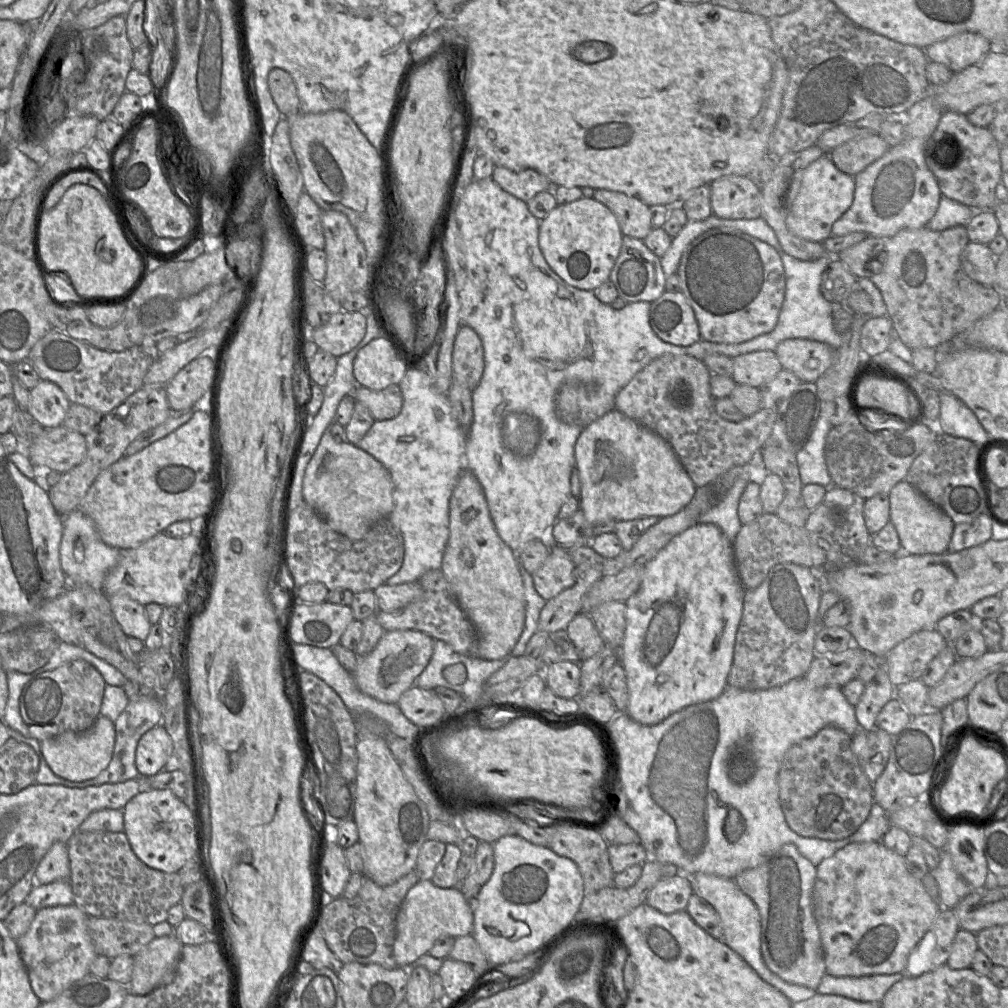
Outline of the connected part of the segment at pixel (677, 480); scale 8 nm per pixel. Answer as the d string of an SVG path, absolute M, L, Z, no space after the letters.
M616 409L582 429L575 444L575 468L581 484L579 509L592 525L605 519L672 516L689 504L697 489L663 437Z

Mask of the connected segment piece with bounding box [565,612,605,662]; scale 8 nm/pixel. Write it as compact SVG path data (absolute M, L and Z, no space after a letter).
M578 613L565 630L575 646L580 662L591 658L605 645L589 614Z

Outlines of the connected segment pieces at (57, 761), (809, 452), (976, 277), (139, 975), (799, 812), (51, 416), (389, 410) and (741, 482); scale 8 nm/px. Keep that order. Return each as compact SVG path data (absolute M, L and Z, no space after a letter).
M99 715L94 724L84 732L67 731L41 741L41 750L54 774L69 781L82 782L95 778L109 765L114 744L114 722Z
M820 415L810 439L796 453L803 486L807 484L819 484L829 488L833 485L824 456L826 437L831 427L828 420Z
M969 242L960 254L960 265L971 280L995 287L996 256L987 245Z
M175 935L155 937L133 956L129 993L146 995L170 984L176 973L182 944Z
M826 726L786 751L778 773L779 801L789 828L798 835L842 840L856 832L870 815L874 803L873 783L866 777L853 753L851 738L835 726Z
M39 380L30 390L27 412L44 428L53 428L63 424L69 406L70 401L58 385Z
M390 385L383 390L357 386L353 391L356 401L363 403L375 421L397 417L403 407L403 394L399 385Z
M745 478L737 479L726 497L698 518L699 523L711 523L718 526L733 542L733 547L734 540L742 527L738 516L738 505L749 481L750 479Z

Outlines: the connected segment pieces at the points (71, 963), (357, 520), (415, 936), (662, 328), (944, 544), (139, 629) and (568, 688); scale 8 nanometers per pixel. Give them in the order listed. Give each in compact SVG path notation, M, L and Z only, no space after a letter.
M75 904L42 908L36 911L28 931L16 940L30 986L41 1003L53 1000L71 984L89 974L90 965L97 954L87 928L88 917Z
M329 425L306 468L303 479L304 501L316 510L333 530L350 540L358 541L363 539L378 521L389 518L394 508L393 491L393 482L387 468L358 446L349 442L337 442L330 433Z
M431 880L418 881L402 901L396 917L396 938L393 957L398 967L414 963L428 954L434 943L440 938L454 938L472 935L473 909L463 893L456 888L439 888Z
M665 291L651 303L650 325L663 341L691 346L701 340L694 311L681 291Z
M905 480L897 483L888 493L890 521L893 523L906 554L942 554L947 551L955 523L939 507L929 501Z
M114 594L108 597L111 611L123 633L144 643L151 628L144 606L127 594Z
M562 660L544 666L543 676L546 686L555 695L566 699L580 696L580 662Z

